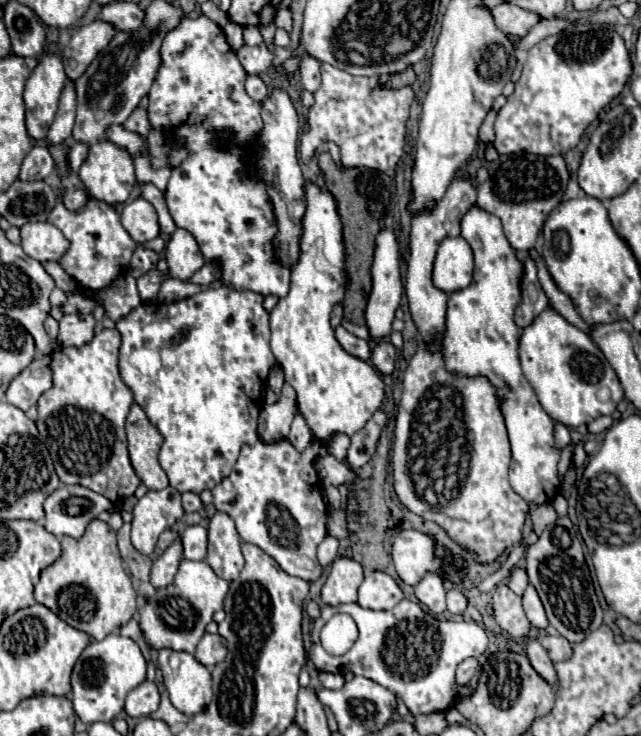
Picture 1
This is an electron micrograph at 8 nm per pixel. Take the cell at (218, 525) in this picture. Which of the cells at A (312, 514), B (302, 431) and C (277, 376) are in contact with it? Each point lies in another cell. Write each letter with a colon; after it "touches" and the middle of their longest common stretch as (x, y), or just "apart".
A: touches (233, 522)
B: apart
C: apart

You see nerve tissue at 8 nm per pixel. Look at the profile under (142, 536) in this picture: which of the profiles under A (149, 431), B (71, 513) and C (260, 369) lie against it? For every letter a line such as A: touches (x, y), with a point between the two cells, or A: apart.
A: touches (158, 489)
B: apart
C: touches (175, 489)

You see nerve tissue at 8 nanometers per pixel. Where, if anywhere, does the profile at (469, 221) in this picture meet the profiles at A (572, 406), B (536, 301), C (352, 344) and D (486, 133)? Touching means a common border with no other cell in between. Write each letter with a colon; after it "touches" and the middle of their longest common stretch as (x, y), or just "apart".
A: touches (529, 382)
B: touches (520, 295)
C: apart
D: apart

